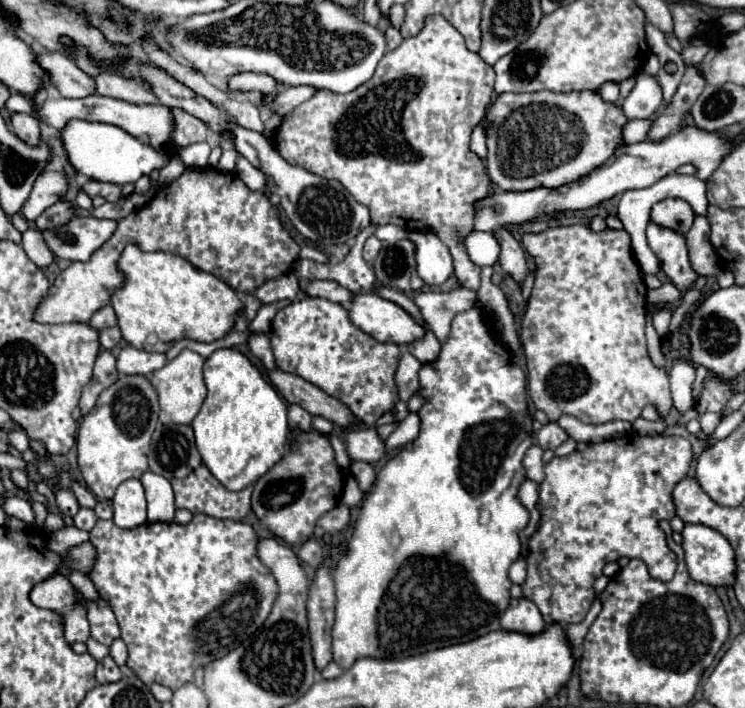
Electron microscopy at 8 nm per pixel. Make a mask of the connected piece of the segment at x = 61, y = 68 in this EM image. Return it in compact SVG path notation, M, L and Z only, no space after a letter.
M44 52L36 56L50 84L66 98L84 98L94 94L94 80L82 72L64 52Z

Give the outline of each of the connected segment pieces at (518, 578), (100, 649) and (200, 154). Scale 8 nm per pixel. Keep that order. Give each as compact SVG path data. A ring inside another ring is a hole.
M518 558L512 568L510 568L510 580L514 584L522 584L526 580L526 560L524 558Z
M90 638L90 640L86 642L86 646L88 646L88 654L94 656L96 660L102 660L102 658L106 658L106 656L110 654L110 648L104 646L104 644L100 644L100 642L96 642L94 638Z
M200 142L200 144L190 144L186 146L184 150L178 152L182 162L188 166L188 168L206 168L208 164L208 156L210 156L210 146L206 142Z

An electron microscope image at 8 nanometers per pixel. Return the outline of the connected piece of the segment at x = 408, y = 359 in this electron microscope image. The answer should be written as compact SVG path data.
M404 352L396 370L396 384L398 384L398 396L400 400L408 400L412 394L418 392L418 370L422 364L410 356L410 352Z

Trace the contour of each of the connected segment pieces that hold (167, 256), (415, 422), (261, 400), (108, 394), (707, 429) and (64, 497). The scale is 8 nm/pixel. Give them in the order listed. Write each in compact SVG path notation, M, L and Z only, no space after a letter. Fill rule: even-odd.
M128 244L118 258L118 270L124 274L124 284L112 292L110 306L116 312L122 338L138 350L166 352L180 338L220 340L234 326L236 310L242 308L228 284L170 252L144 252Z
M408 414L400 424L398 428L388 436L386 440L386 448L400 448L408 442L412 442L416 436L418 436L418 430L420 430L420 420L416 414Z
M216 350L204 362L208 396L192 428L204 466L228 490L242 490L264 476L284 454L288 436L286 402L260 370L238 350Z
M120 376L82 418L76 438L78 466L86 486L98 500L110 500L124 480L140 478L148 470L146 452L158 424L158 412L158 398L146 376Z
M708 412L708 414L704 414L704 416L700 416L700 426L702 426L702 432L704 434L712 434L714 432L714 428L718 426L718 422L722 420L722 416L720 414L712 414L712 412Z
M71 489L60 490L55 494L55 499L58 508L65 516L74 517L80 508Z

